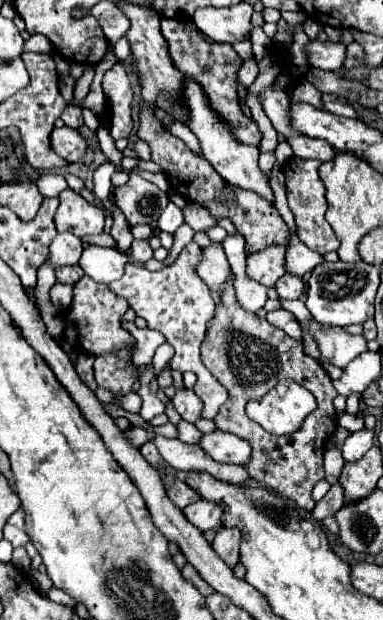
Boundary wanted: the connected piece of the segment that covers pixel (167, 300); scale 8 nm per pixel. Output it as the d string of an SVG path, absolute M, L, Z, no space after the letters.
M190 242L188 246L184 246L184 250L180 252L178 260L172 266L166 266L158 272L150 272L146 268L126 264L124 276L108 286L114 294L128 300L128 304L136 312L136 316L142 316L150 328L160 330L166 336L166 340L174 346L176 354L170 360L170 368L180 370L180 372L190 370L198 376L192 390L204 402L202 418L212 420L218 414L220 406L226 402L228 394L226 394L226 388L222 384L218 384L218 380L202 366L202 360L200 360L200 344L204 338L206 322L212 318L216 304L210 296L208 286L196 274L198 262L200 262L200 246L196 242Z

